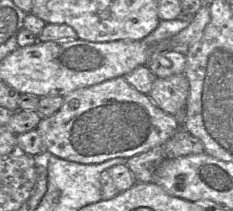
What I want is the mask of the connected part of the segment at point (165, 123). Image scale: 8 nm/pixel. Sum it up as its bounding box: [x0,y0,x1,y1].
[36,77,181,164]

